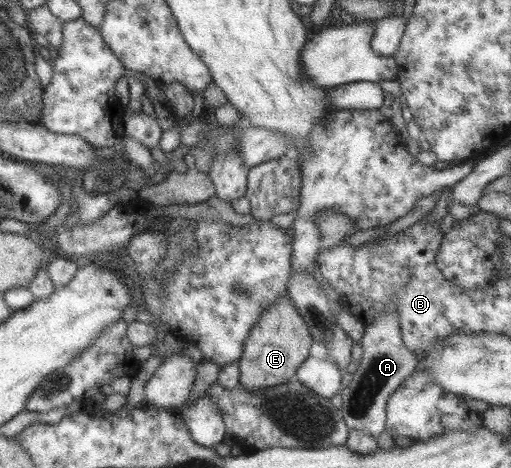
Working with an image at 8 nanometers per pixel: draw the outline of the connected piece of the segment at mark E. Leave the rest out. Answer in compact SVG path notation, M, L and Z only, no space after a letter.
M288 295L279 298L275 305L263 311L257 325L250 330L243 347L243 356L238 360L240 386L245 391L261 391L294 380L297 369L309 357L312 336L301 314L295 309Z

